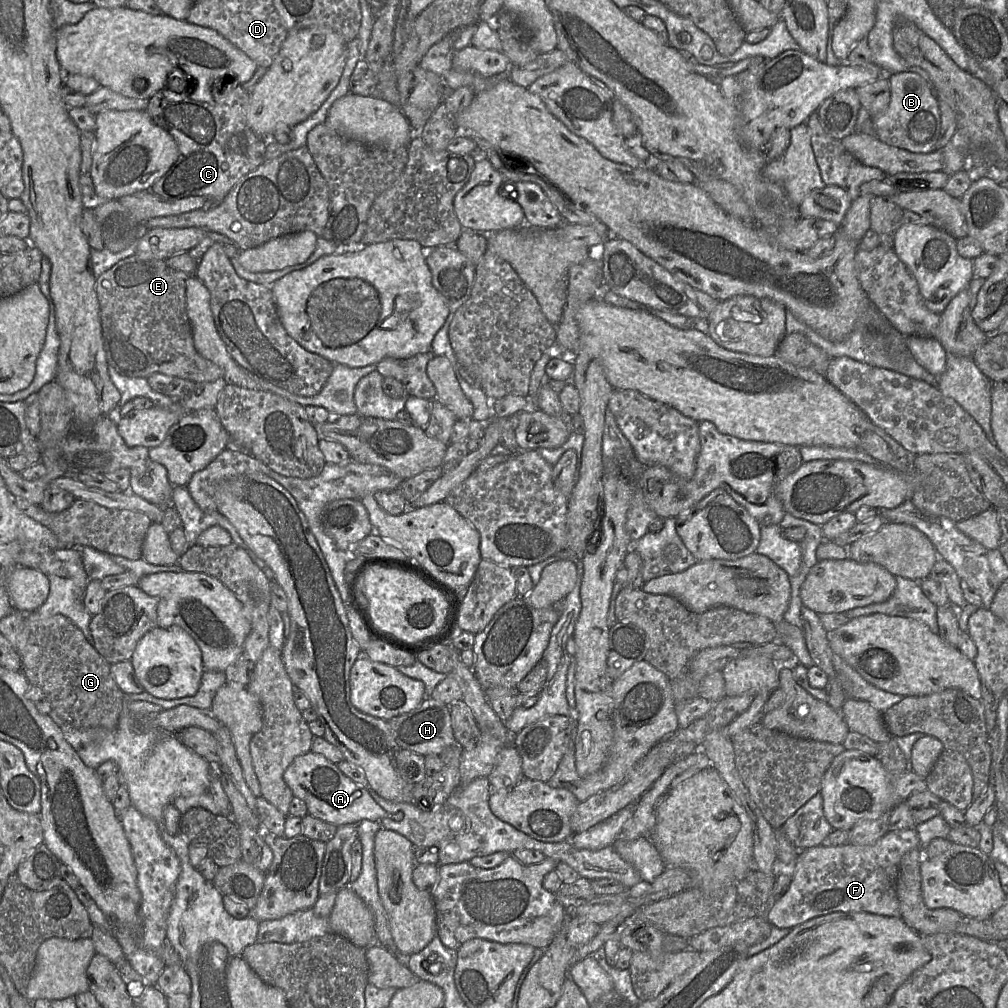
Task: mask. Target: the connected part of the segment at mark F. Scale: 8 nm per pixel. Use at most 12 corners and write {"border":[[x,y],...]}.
{"border":[[915,829],[800,850],[766,913],[792,929],[836,912],[901,918]]}

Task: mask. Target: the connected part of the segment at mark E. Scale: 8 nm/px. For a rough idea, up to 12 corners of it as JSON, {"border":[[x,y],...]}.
{"border":[[133,254],[96,280],[108,364],[195,383],[190,275]]}

